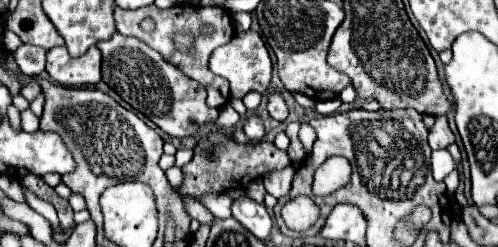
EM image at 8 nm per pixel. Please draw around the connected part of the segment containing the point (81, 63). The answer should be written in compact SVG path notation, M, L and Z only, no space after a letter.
M91 46L83 56L71 58L67 48L47 52L47 74L61 86L93 86L101 80L101 52Z

